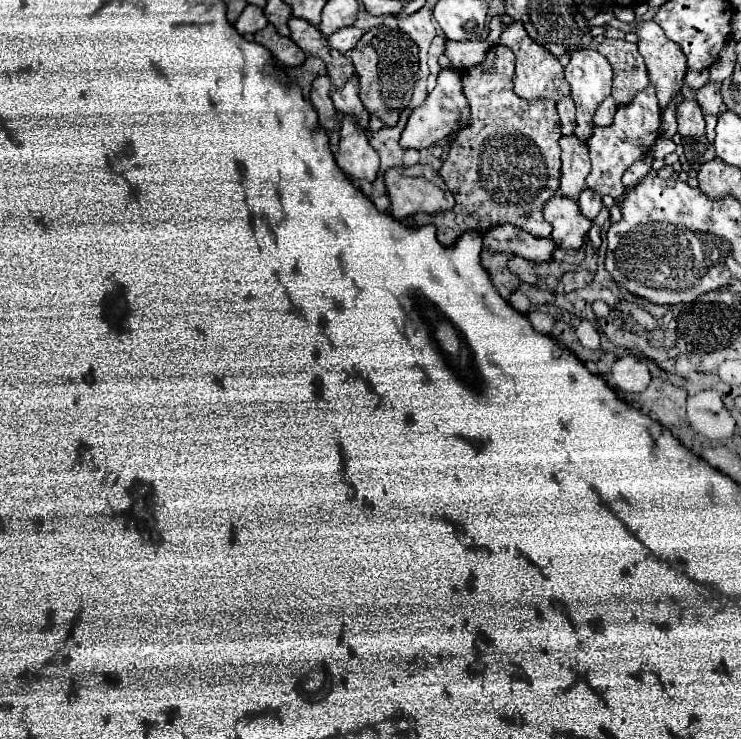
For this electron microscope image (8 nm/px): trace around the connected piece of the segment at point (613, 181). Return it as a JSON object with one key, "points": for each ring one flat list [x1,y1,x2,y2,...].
{"points":[[648,84,634,100,626,106,620,106,614,122,610,126,594,126,592,136,586,140,586,146,590,150,590,160,592,160,592,172,586,178,586,184,590,190,598,192,600,196,612,196,612,198,622,198,626,192,626,186,622,184,622,174,636,162,640,160,654,144,654,140,660,136,660,106,658,98,654,92,654,86]]}

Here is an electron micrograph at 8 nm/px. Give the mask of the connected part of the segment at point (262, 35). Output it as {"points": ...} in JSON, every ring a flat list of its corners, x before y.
{"points":[[268,24,264,30,256,32,254,40,258,44,266,46,282,66,294,68,294,66,300,66,306,60,306,54,302,52,302,48,296,42,292,42,290,38,280,36,272,24]]}

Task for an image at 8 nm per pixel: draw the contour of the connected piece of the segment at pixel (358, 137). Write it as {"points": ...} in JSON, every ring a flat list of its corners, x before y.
{"points":[[344,116,340,128,340,144,336,162,344,174,374,182,380,170,380,158,370,146,356,116]]}

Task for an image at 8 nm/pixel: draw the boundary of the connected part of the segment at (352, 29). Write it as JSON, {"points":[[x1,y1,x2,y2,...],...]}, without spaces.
{"points":[[348,26,348,28,342,28,342,30,334,32,332,36,328,36,328,44,330,44,330,48,344,54,346,50,356,46,356,42,362,38,362,34,364,34,364,30,360,30,356,26]]}

